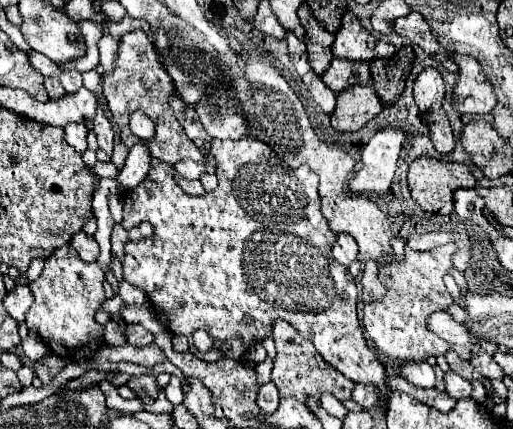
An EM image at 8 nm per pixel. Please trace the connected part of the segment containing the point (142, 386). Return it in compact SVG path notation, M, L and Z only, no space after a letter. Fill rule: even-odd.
M139 375L139 377L131 377L127 383L131 389L135 389L137 395L141 395L141 391L147 391L147 395L157 397L157 381L155 375Z

